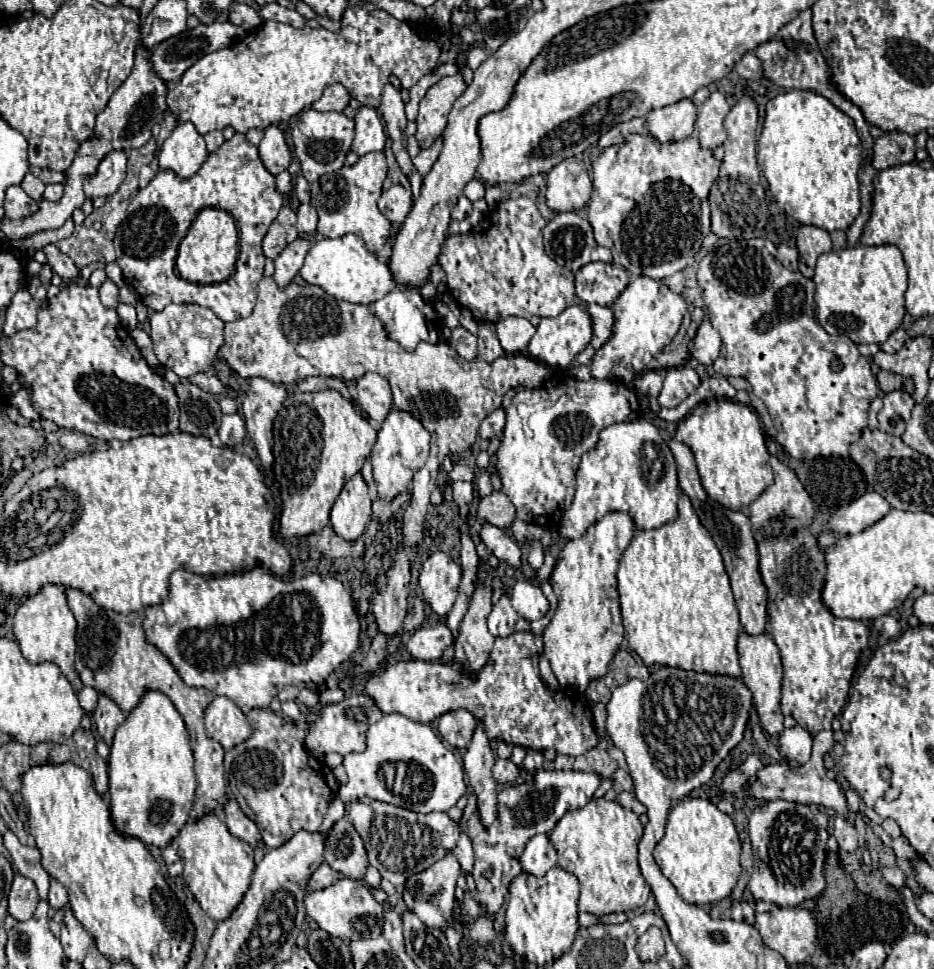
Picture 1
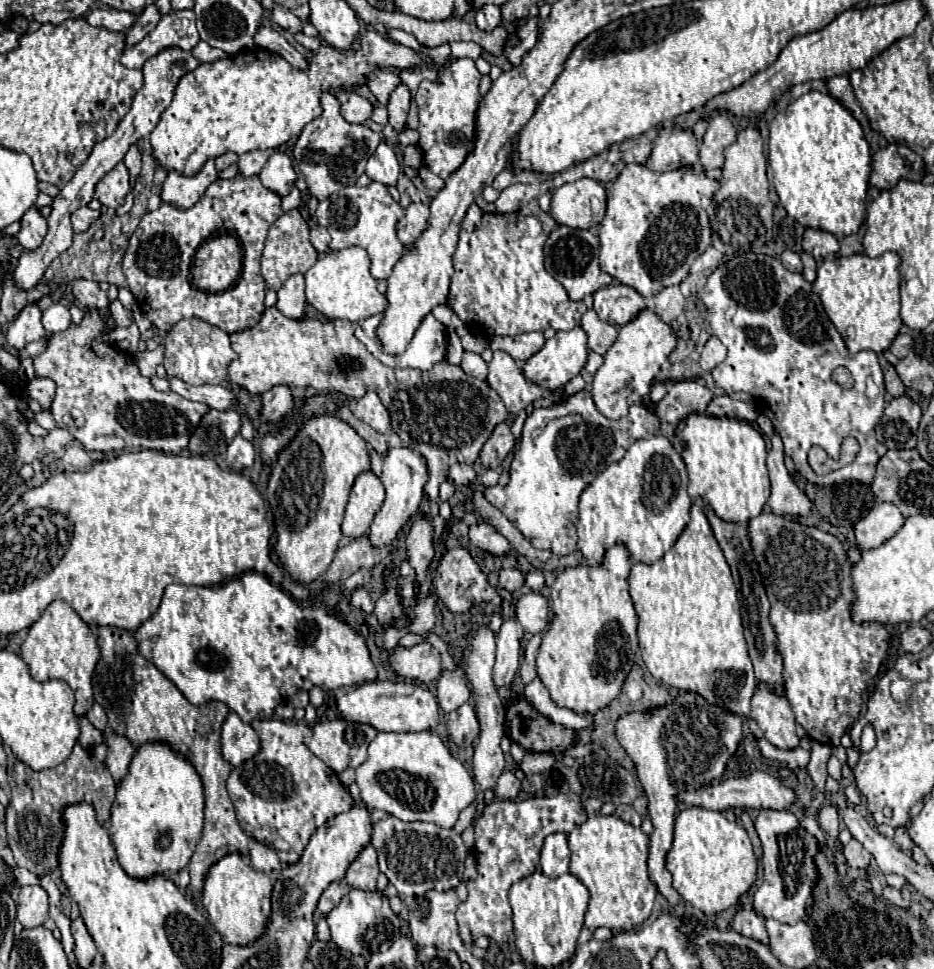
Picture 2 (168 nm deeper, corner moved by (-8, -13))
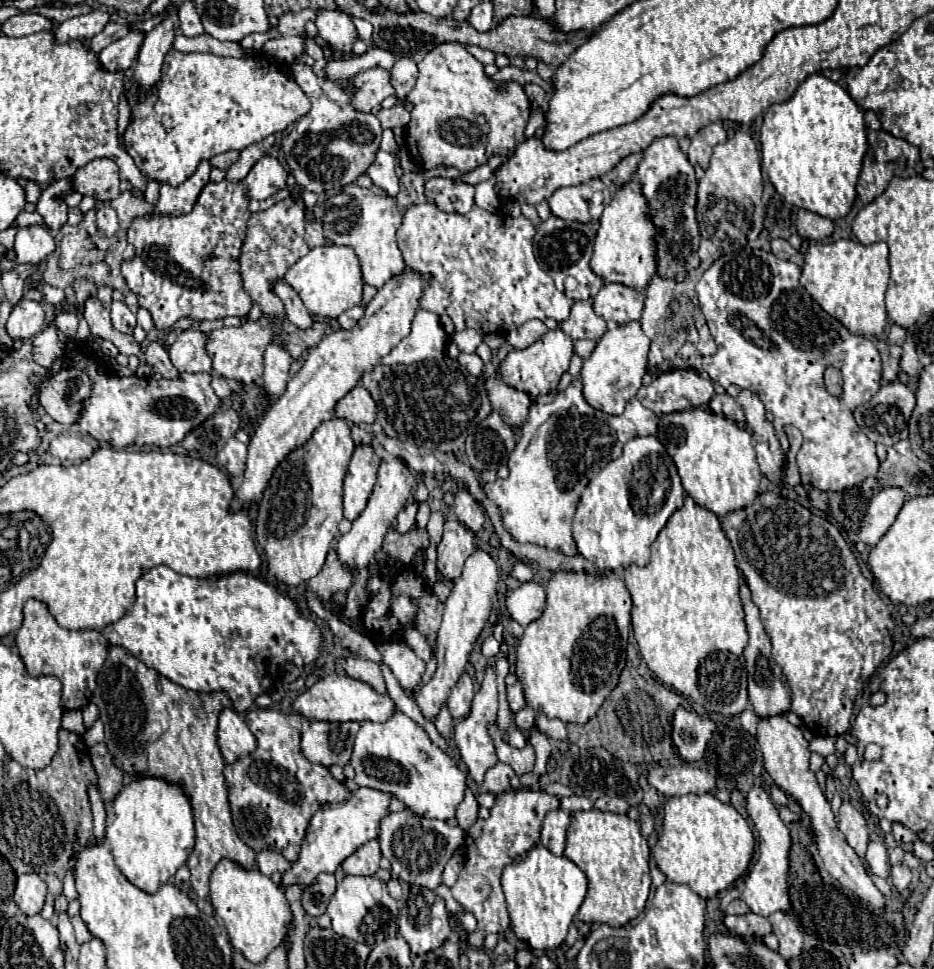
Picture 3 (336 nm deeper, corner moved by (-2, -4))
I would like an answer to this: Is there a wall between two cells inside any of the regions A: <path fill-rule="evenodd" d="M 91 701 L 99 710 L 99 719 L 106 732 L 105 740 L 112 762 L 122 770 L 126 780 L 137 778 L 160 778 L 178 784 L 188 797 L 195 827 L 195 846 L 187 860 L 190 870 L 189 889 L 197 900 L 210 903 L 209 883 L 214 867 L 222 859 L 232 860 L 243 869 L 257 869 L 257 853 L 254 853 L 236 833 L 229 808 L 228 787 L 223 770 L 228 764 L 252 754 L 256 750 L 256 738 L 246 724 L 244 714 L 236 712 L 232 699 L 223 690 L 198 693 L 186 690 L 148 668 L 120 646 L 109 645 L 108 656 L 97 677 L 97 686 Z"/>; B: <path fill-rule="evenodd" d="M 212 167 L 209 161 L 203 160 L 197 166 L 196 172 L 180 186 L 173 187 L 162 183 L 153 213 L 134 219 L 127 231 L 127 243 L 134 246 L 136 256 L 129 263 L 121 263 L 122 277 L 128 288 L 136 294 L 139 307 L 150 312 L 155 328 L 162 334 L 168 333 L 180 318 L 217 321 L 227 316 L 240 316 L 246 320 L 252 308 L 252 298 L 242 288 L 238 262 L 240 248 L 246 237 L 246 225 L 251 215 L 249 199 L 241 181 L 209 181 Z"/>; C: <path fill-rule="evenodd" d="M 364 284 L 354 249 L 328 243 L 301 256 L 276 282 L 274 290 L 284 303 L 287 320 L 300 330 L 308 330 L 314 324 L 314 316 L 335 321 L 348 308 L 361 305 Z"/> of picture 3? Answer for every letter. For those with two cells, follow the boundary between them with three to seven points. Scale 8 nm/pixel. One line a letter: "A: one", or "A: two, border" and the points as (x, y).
A: two, border (232, 707), (226, 707), (218, 715), (216, 728), (217, 746), (223, 760), (227, 764)
B: two, border (209, 181), (202, 188), (193, 207), (187, 213), (180, 215), (153, 213)
C: two, border (281, 278), (295, 291), (303, 305), (313, 316)

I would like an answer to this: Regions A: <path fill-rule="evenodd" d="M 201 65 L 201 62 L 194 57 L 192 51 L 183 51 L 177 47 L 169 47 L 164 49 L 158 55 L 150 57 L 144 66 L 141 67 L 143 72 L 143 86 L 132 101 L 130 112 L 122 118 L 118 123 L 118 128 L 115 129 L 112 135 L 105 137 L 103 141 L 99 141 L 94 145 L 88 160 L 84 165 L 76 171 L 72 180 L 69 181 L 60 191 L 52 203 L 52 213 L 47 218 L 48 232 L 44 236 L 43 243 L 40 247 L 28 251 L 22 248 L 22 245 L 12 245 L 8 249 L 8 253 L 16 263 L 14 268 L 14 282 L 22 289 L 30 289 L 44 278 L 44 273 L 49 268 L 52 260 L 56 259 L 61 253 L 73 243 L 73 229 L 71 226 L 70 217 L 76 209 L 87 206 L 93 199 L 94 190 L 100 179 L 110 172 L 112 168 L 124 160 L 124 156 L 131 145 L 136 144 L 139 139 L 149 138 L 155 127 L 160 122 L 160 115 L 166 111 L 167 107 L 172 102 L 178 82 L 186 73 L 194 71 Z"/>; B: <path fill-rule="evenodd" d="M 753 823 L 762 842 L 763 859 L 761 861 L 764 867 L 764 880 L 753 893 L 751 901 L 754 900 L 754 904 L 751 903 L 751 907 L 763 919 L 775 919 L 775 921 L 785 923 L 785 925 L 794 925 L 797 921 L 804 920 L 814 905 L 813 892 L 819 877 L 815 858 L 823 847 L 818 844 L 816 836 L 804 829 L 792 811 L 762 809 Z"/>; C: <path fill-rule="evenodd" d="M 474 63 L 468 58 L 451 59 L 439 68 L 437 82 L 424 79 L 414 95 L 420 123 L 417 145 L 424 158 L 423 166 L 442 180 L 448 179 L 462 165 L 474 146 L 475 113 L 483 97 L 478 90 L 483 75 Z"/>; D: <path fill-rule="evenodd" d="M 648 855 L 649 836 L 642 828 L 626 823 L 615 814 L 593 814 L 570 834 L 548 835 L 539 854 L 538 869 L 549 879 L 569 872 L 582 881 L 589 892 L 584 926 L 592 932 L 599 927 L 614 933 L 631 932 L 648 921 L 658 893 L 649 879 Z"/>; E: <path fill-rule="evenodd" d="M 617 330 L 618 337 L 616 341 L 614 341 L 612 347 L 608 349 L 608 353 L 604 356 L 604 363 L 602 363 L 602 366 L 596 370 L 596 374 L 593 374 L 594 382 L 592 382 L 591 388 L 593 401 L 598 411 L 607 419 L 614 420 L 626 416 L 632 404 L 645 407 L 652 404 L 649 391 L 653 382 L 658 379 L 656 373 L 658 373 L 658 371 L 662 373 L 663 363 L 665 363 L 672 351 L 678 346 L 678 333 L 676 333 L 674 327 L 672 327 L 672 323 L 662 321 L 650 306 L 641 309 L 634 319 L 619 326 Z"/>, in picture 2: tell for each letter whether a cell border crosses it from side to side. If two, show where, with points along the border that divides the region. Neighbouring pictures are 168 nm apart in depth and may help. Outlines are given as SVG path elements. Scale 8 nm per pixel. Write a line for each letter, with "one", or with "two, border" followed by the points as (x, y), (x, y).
A: one
B: one
C: one
D: two, border (567, 834), (566, 841), (570, 854), (568, 862), (569, 871)
E: one

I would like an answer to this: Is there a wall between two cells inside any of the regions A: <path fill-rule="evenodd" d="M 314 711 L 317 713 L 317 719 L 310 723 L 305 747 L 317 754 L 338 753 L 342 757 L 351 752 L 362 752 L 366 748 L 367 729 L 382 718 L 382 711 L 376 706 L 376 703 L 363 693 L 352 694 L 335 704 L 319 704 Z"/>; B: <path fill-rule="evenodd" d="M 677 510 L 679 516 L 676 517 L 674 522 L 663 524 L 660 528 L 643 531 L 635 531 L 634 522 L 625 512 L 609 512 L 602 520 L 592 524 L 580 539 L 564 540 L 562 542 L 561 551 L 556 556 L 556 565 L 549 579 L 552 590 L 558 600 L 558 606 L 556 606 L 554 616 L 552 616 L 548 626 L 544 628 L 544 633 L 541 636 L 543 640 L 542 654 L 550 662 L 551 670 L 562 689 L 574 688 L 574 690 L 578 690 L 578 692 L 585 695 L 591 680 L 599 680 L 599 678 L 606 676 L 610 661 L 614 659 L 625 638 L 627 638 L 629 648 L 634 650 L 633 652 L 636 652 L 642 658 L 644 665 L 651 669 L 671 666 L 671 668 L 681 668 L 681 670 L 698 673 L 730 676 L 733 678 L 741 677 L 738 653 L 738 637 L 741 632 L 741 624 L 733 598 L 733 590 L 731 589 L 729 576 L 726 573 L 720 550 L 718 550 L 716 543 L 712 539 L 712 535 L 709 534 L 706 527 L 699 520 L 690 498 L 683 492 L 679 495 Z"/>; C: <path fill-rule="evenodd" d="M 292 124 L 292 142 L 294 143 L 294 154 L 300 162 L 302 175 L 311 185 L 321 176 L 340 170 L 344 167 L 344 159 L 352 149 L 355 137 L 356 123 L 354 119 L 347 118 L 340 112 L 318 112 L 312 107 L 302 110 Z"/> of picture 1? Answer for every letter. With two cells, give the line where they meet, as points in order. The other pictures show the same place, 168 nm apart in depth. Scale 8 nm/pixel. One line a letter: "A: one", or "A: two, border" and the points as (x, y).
A: one
B: two, border (635, 531), (621, 553), (615, 575), (615, 588), (626, 637)
C: one

